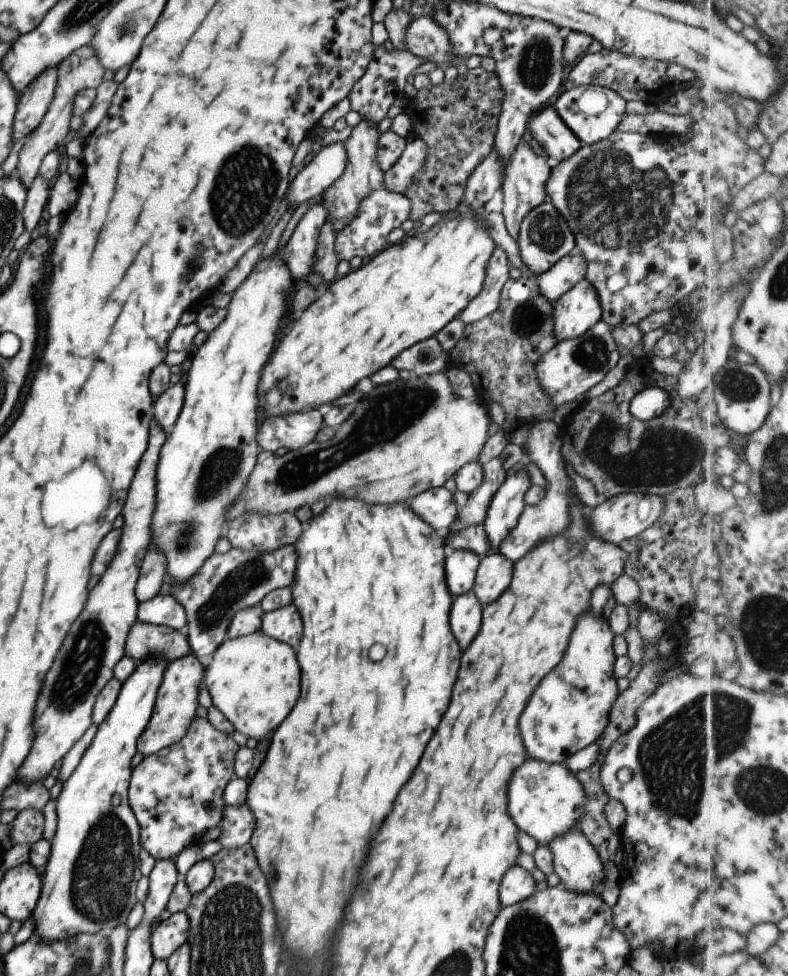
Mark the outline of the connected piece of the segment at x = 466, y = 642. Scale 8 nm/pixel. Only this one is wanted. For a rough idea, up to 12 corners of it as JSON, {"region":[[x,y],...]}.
{"region":[[473,591],[454,600],[450,626],[462,650],[478,634],[482,606]]}

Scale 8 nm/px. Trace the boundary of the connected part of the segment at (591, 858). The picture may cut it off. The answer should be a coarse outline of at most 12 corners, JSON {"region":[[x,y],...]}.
{"region":[[578,826],[547,848],[567,890],[598,892],[606,872]]}

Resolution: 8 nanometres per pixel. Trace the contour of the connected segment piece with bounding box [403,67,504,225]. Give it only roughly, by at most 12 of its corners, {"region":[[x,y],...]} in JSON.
{"region":[[468,69],[403,113],[426,146],[404,192],[416,225],[459,208],[493,149],[504,94]]}

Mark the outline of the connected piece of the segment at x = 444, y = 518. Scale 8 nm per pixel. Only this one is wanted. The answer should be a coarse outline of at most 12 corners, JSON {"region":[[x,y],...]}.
{"region":[[435,487],[410,506],[438,532],[448,532],[458,517],[454,494]]}

